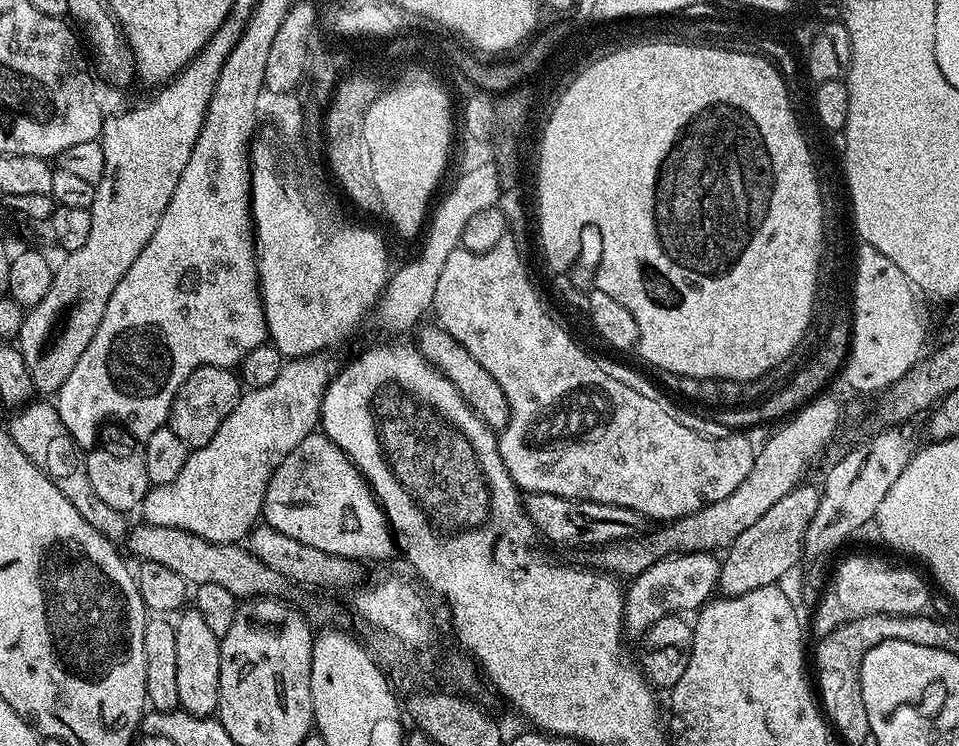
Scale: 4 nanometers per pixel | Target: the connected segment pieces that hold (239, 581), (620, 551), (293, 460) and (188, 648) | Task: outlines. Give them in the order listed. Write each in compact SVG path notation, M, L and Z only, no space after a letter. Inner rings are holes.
M140 522L140 525L133 527L126 537L126 545L130 551L136 555L137 561L149 560L150 562L158 562L162 566L166 566L169 570L174 570L178 574L182 574L182 578L186 578L189 585L213 584L214 586L222 586L226 590L230 590L230 594L234 594L237 598L251 598L257 594L269 593L275 584L278 584L278 577L274 574L274 570L267 568L258 557L252 555L247 547L240 544L215 544L206 538L198 538L198 534L190 534L186 530L178 530L170 526L158 526L147 522Z
M821 394L815 400L809 400L799 412L785 419L780 428L764 445L755 449L756 457L750 474L742 478L734 494L726 494L713 504L706 504L688 516L679 516L676 520L665 523L658 532L649 533L636 541L612 544L603 549L603 567L617 577L634 578L642 570L650 570L654 562L667 556L678 556L681 552L719 553L727 550L748 527L754 526L778 498L786 498L790 490L805 479L812 468L812 463L824 452L824 447L832 440L836 432L836 400L829 394ZM720 548L720 549L719 549Z
M320 430L302 438L295 450L286 454L282 466L274 470L266 490L262 520L274 530L282 530L282 534L290 534L290 538L298 538L298 542L306 542L306 546L326 550L326 554L331 556L345 556L363 562L384 560L394 552L392 529L368 483L364 481L364 476L352 465L348 455Z
M188 606L175 617L178 638L178 702L191 716L211 717L220 707L220 637L210 630L195 606Z

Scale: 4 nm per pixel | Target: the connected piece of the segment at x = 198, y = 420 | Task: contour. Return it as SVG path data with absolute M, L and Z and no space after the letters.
M205 366L194 370L194 374L190 374L190 378L179 388L169 412L168 427L174 430L178 438L186 442L189 449L208 445L210 439L214 438L218 426L240 401L244 390L243 387L240 388L236 374L231 368Z

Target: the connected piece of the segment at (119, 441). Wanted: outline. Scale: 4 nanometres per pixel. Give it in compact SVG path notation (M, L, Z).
M108 422L99 429L95 448L87 453L86 470L98 498L114 506L114 510L125 514L139 509L144 503L144 495L149 490L146 474L146 454L141 441L137 440L127 428L116 422Z

